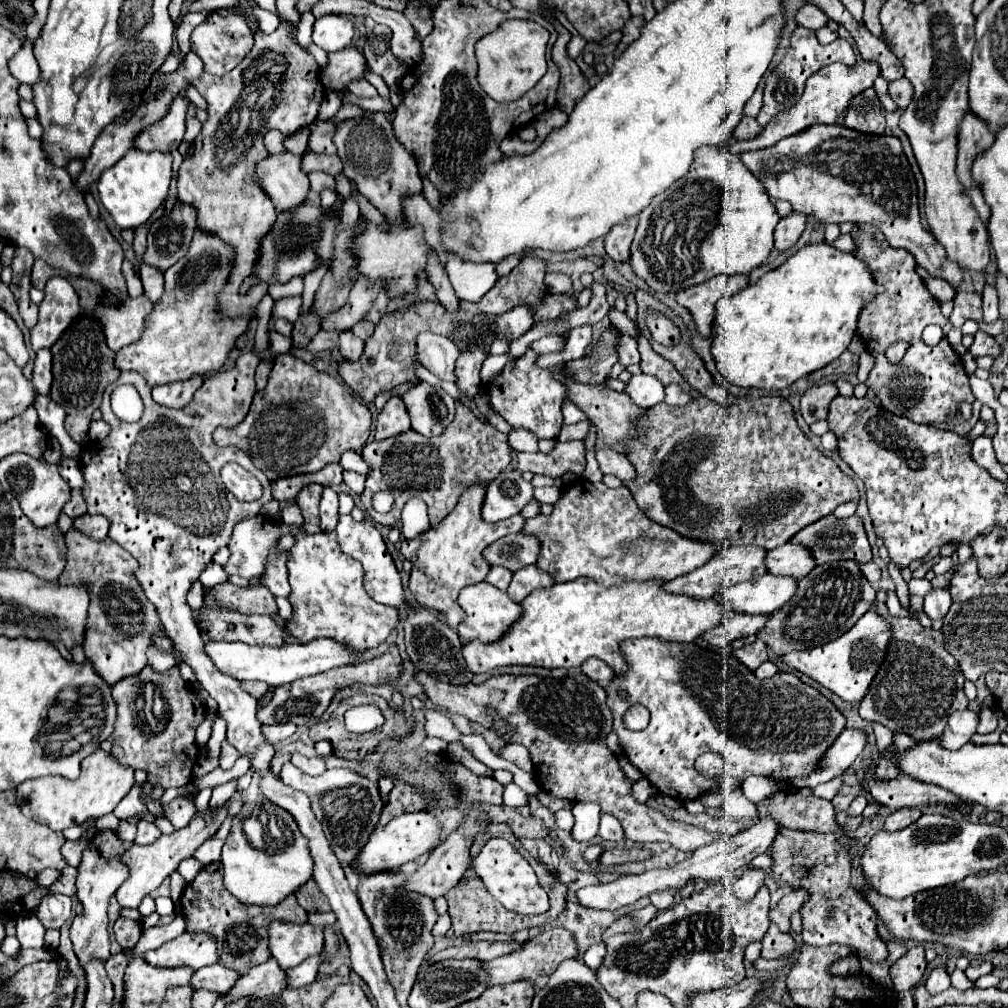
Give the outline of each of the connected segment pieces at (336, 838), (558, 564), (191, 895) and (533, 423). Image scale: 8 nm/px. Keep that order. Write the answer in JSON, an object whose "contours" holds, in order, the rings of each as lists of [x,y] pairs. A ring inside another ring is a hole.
{"contours":[[[[285,763],[281,769],[281,779],[287,787],[303,791],[311,799],[311,811],[315,811],[315,817],[319,819],[323,833],[327,835],[327,841],[335,851],[335,857],[341,865],[351,865],[351,859],[355,859],[359,847],[367,843],[371,831],[379,821],[383,809],[379,787],[367,777],[345,767],[331,767],[319,777],[309,777],[299,771],[293,763]]],[[[581,479],[581,485],[563,487],[561,499],[555,503],[555,509],[549,517],[527,519],[523,533],[531,533],[541,541],[541,553],[537,567],[545,569],[555,577],[555,581],[573,581],[577,577],[591,577],[603,585],[619,585],[629,579],[675,579],[685,575],[699,565],[707,563],[715,551],[729,545],[729,539],[723,543],[699,543],[697,539],[683,539],[674,530],[649,521],[649,517],[639,511],[629,489],[621,485],[619,489],[609,489],[603,483],[589,483]]],[[[219,861],[205,865],[199,871],[199,875],[195,877],[195,881],[185,887],[185,893],[181,897],[181,909],[185,911],[187,931],[211,933],[219,945],[217,947],[219,949],[219,963],[225,967],[233,967],[239,973],[249,971],[251,967],[269,959],[271,953],[269,953],[267,929],[273,921],[287,921],[287,923],[305,923],[307,921],[307,911],[297,905],[293,895],[287,897],[277,907],[265,907],[263,913],[257,907],[249,907],[249,905],[239,903],[223,887],[223,865]],[[263,923],[265,923],[265,931],[257,931],[257,929],[261,929]]],[[[527,351],[523,357],[511,359],[511,361],[503,367],[503,371],[499,373],[499,377],[497,377],[493,383],[489,383],[489,385],[485,387],[485,393],[487,393],[489,399],[491,399],[493,411],[499,413],[509,425],[513,425],[513,427],[525,427],[525,429],[533,431],[539,439],[555,439],[555,437],[559,435],[561,425],[563,425],[561,403],[563,403],[563,399],[567,397],[567,391],[565,391],[565,385],[561,385],[557,379],[553,379],[551,371],[553,371],[553,369],[559,369],[561,365],[549,367],[549,369],[539,369],[539,367],[533,365],[535,357],[537,357],[537,353]]]]}

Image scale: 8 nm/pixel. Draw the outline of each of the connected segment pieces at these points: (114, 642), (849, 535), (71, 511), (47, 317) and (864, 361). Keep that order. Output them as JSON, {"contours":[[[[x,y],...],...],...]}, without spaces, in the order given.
{"contours":[[[[73,527],[65,533],[67,543],[67,565],[59,577],[63,585],[87,583],[91,591],[87,627],[83,635],[85,657],[93,663],[95,671],[109,683],[117,683],[129,675],[137,675],[147,665],[147,649],[151,647],[151,635],[155,627],[163,627],[159,613],[151,607],[149,599],[143,595],[143,587],[135,579],[139,567],[137,559],[121,549],[113,539],[93,541]]],[[[827,515],[819,521],[811,523],[809,527],[803,527],[791,541],[809,547],[819,565],[829,563],[829,561],[839,561],[839,559],[853,559],[857,563],[871,561],[871,545],[867,541],[863,521],[857,515],[851,515],[847,519],[837,519],[835,515]]],[[[73,489],[73,491],[71,491],[71,499],[69,499],[69,503],[63,507],[63,513],[67,513],[67,515],[73,517],[73,519],[77,519],[77,517],[81,517],[81,515],[87,513],[87,505],[83,503],[83,495],[81,495],[79,489]]],[[[51,277],[45,285],[45,299],[39,305],[37,325],[29,331],[31,349],[49,349],[77,315],[81,315],[81,307],[71,283],[65,277]]],[[[863,351],[863,353],[859,355],[859,371],[857,371],[857,379],[859,379],[861,383],[867,381],[867,375],[869,375],[869,371],[873,369],[873,363],[875,363],[875,359],[873,359],[867,351]]]]}

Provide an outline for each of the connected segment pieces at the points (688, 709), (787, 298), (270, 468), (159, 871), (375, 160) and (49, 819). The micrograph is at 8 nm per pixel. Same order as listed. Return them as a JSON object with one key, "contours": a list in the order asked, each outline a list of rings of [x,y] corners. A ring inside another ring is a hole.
{"contours":[[[[629,639],[627,643],[621,643],[621,655],[627,661],[627,671],[623,675],[615,675],[615,679],[605,687],[607,691],[607,707],[613,713],[613,731],[619,737],[619,745],[623,749],[623,753],[627,755],[627,759],[631,761],[631,765],[635,765],[647,779],[649,783],[667,797],[673,797],[677,801],[693,801],[699,799],[703,793],[709,793],[713,789],[713,785],[717,783],[719,777],[703,777],[697,769],[695,769],[695,759],[705,753],[705,751],[715,751],[721,753],[725,759],[725,775],[731,775],[739,781],[745,781],[749,775],[765,775],[765,777],[773,777],[775,781],[783,781],[787,783],[787,779],[803,779],[803,775],[809,775],[809,771],[815,771],[815,763],[819,761],[819,755],[823,755],[823,751],[827,751],[827,747],[831,747],[831,743],[835,743],[835,739],[839,737],[839,731],[845,729],[847,719],[843,717],[843,713],[827,699],[823,697],[817,689],[805,685],[797,675],[785,671],[785,673],[777,673],[771,679],[759,679],[755,673],[751,673],[747,667],[743,667],[743,663],[739,663],[739,659],[735,659],[729,651],[725,649],[703,649],[695,643],[663,643],[663,639]],[[617,689],[625,689],[629,693],[629,701],[617,701]],[[631,705],[645,705],[647,711],[651,713],[651,721],[649,727],[643,731],[629,731],[623,727],[623,713],[631,707]]],[[[821,241],[791,255],[755,285],[717,303],[711,353],[721,375],[741,387],[779,391],[829,365],[851,343],[863,305],[875,295],[867,263]]],[[[285,353],[275,359],[267,387],[255,393],[247,417],[235,427],[219,427],[213,439],[219,445],[235,445],[241,451],[247,451],[257,469],[261,469],[269,479],[279,479],[319,471],[327,463],[339,461],[345,449],[359,451],[369,439],[369,429],[371,411],[363,401],[359,401],[359,397],[347,385],[339,383],[335,377],[327,373],[317,371],[313,365]]],[[[227,803],[219,805],[215,813],[211,811],[211,807],[207,807],[205,811],[195,813],[195,817],[189,821],[189,825],[187,825],[185,829],[177,829],[177,831],[173,831],[171,835],[161,835],[161,837],[159,837],[155,843],[151,843],[151,845],[145,845],[145,847],[143,847],[143,845],[135,845],[133,849],[129,849],[129,851],[123,855],[123,863],[129,865],[131,875],[129,875],[129,879],[127,879],[127,881],[119,887],[119,891],[117,891],[119,903],[121,903],[123,907],[135,909],[145,895],[149,895],[151,891],[155,891],[155,889],[163,883],[165,877],[169,877],[173,871],[177,871],[177,867],[179,867],[179,863],[181,863],[183,859],[193,857],[193,853],[195,853],[205,841],[209,841],[209,839],[213,839],[213,837],[217,835],[217,831],[219,831],[219,827],[223,825],[227,813],[229,813],[229,805],[227,805]]],[[[367,111],[363,119],[345,119],[335,133],[337,155],[343,161],[343,173],[359,185],[359,193],[367,197],[391,223],[405,223],[403,199],[407,195],[419,195],[423,181],[417,173],[415,159],[395,141],[391,121],[385,113]]],[[[97,749],[95,753],[85,757],[81,761],[81,775],[77,779],[73,779],[73,781],[71,779],[63,779],[61,775],[51,775],[51,777],[43,777],[43,779],[29,779],[27,783],[19,785],[17,787],[17,801],[19,801],[19,807],[21,807],[23,815],[33,819],[33,821],[37,821],[37,823],[47,825],[53,831],[63,831],[63,829],[67,829],[71,825],[83,823],[89,817],[101,817],[105,813],[111,813],[115,809],[115,805],[125,797],[125,793],[133,787],[135,777],[133,777],[133,769],[131,767],[123,767],[115,757],[113,759],[105,759],[107,755],[111,755],[111,753],[107,753],[103,749]]]]}

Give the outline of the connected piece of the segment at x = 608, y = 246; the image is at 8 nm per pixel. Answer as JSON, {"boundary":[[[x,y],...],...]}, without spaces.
{"boundary":[[[637,217],[627,219],[627,223],[619,223],[613,227],[605,239],[605,251],[615,261],[629,261],[629,249],[633,243],[633,235],[637,229]]]}

